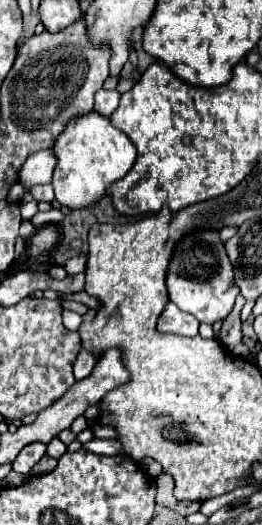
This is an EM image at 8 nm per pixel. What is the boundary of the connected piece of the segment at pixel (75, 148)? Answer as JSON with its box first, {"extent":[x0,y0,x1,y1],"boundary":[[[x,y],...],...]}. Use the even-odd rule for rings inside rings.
{"extent":[52,109,136,209],"boundary":[[[94,109],[86,115],[78,115],[78,119],[74,121],[70,119],[62,135],[58,135],[58,139],[54,141],[52,151],[58,159],[52,187],[56,199],[70,209],[94,205],[114,181],[122,179],[132,169],[136,161],[134,143],[122,131],[118,131],[108,117],[100,115]]]}

